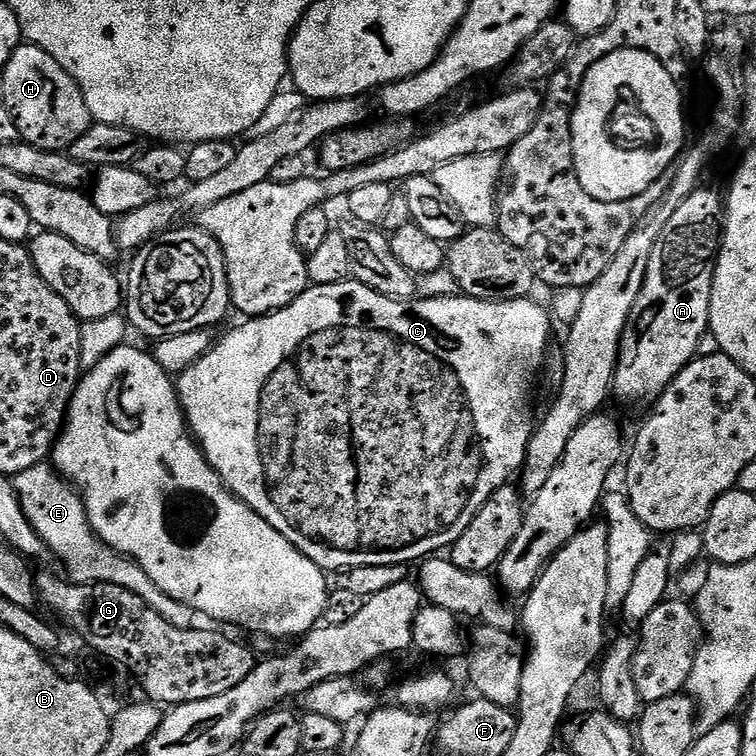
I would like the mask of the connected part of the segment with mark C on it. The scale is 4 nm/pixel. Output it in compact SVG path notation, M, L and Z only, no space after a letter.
M351 278L337 284L309 286L298 299L290 302L290 306L279 308L277 312L271 312L268 316L245 319L243 321L245 324L241 328L230 329L221 340L219 337L207 354L202 358L198 358L198 362L191 364L185 372L179 373L178 379L175 381L176 392L180 396L180 404L184 407L184 415L196 443L200 445L200 450L207 458L209 466L220 475L224 487L234 493L242 503L250 505L262 518L266 518L270 522L270 526L274 526L274 530L278 530L278 534L282 534L282 538L290 541L298 551L306 554L306 558L310 558L325 570L343 570L357 568L358 566L390 566L391 564L411 565L412 560L420 562L433 554L439 553L441 550L451 549L453 542L462 534L462 530L466 530L466 526L470 526L474 514L478 514L478 510L482 510L482 506L490 497L503 484L509 483L523 469L528 443L534 431L532 387L535 386L536 375L539 374L540 367L544 364L544 355L548 352L548 335L552 332L552 324L548 321L549 309L547 307L544 309L542 305L535 304L534 301L535 299L532 298L522 300L476 300L472 296L463 294L451 296L450 298L430 298L429 300L419 298L391 300L390 297L378 294Z

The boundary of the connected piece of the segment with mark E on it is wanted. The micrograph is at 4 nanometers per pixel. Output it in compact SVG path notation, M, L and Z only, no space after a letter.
M45 462L38 466L30 466L30 470L22 470L22 474L11 477L11 481L18 502L26 514L30 526L34 526L34 530L40 535L42 542L46 542L49 553L53 557L57 556L64 563L65 570L63 569L63 571L66 573L67 579L71 580L73 584L113 584L114 586L122 586L133 592L138 598L145 600L149 608L153 608L155 612L162 614L162 618L166 618L166 622L170 622L170 626L178 626L179 628L197 627L198 614L193 608L170 598L162 590L158 590L158 586L154 582L150 582L150 574L146 574L146 570L142 570L142 566L138 566L127 556L120 555L110 545L103 544L98 539L88 521L88 515L84 509L83 495L69 481L65 480L51 463Z

